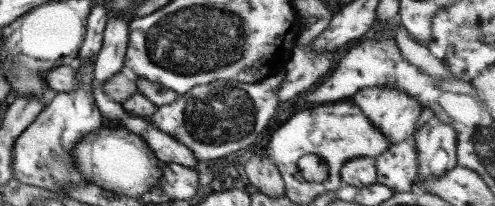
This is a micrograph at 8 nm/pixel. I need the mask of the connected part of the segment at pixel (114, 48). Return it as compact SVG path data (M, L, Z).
M108 17L102 33L102 44L93 59L93 80L103 85L111 75L124 71L128 41L128 22L123 17Z

